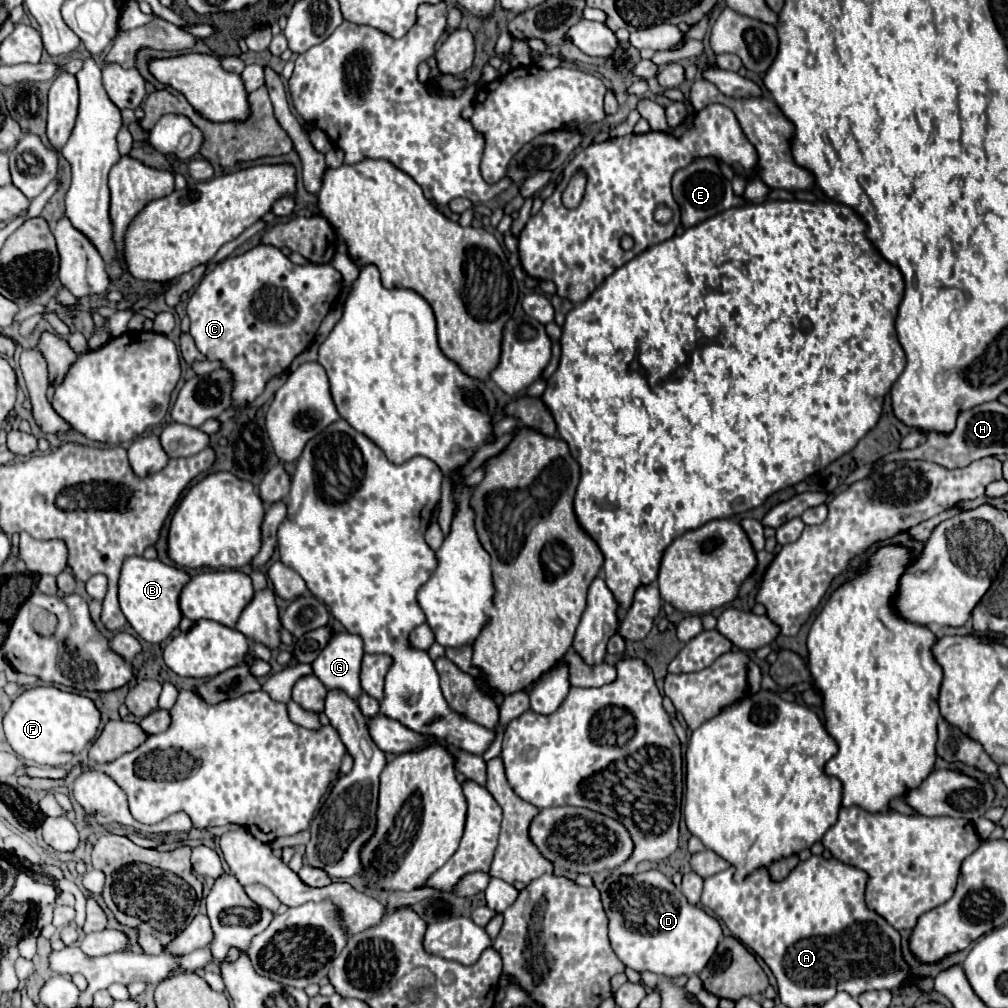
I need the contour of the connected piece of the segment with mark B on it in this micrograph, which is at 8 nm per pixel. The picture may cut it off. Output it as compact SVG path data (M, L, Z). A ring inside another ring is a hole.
M130 556L128 560L124 560L122 574L120 574L120 588L118 588L120 608L128 618L130 626L146 642L160 644L178 628L182 620L178 600L180 600L182 588L188 582L190 582L190 576L186 570L164 564L160 560L146 560L142 556Z

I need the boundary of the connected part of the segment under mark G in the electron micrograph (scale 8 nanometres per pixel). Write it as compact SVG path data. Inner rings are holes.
M338 632L332 636L328 648L312 662L314 674L328 690L342 690L352 700L362 694L360 686L360 664L364 646L360 636Z

